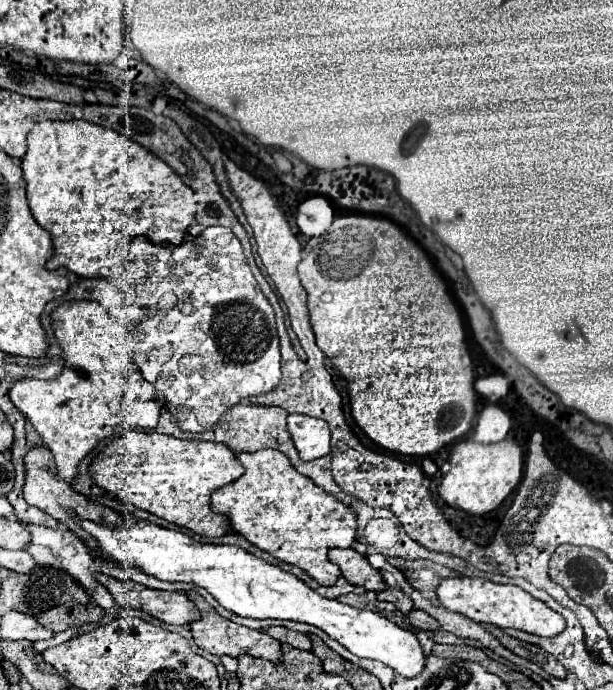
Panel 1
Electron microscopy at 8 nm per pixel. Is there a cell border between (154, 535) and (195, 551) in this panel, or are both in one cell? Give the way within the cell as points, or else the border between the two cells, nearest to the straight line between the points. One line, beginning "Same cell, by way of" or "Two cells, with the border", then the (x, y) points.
Same cell, by way of (173, 543)

